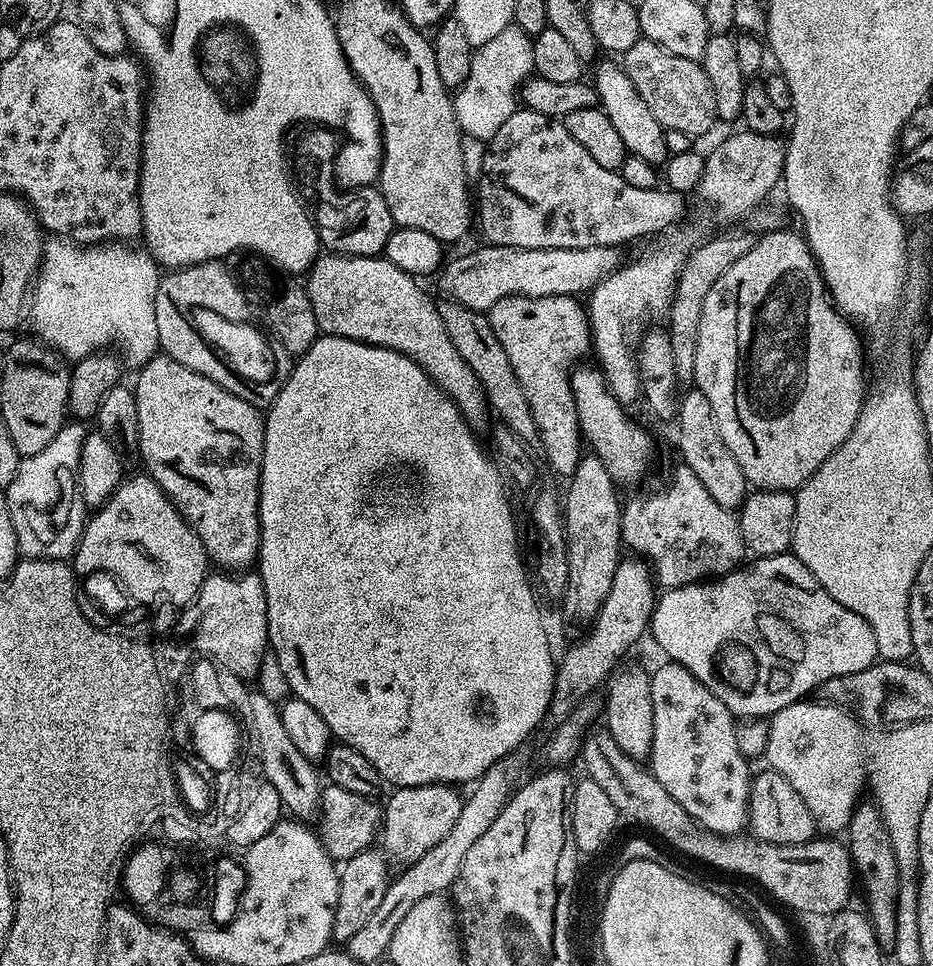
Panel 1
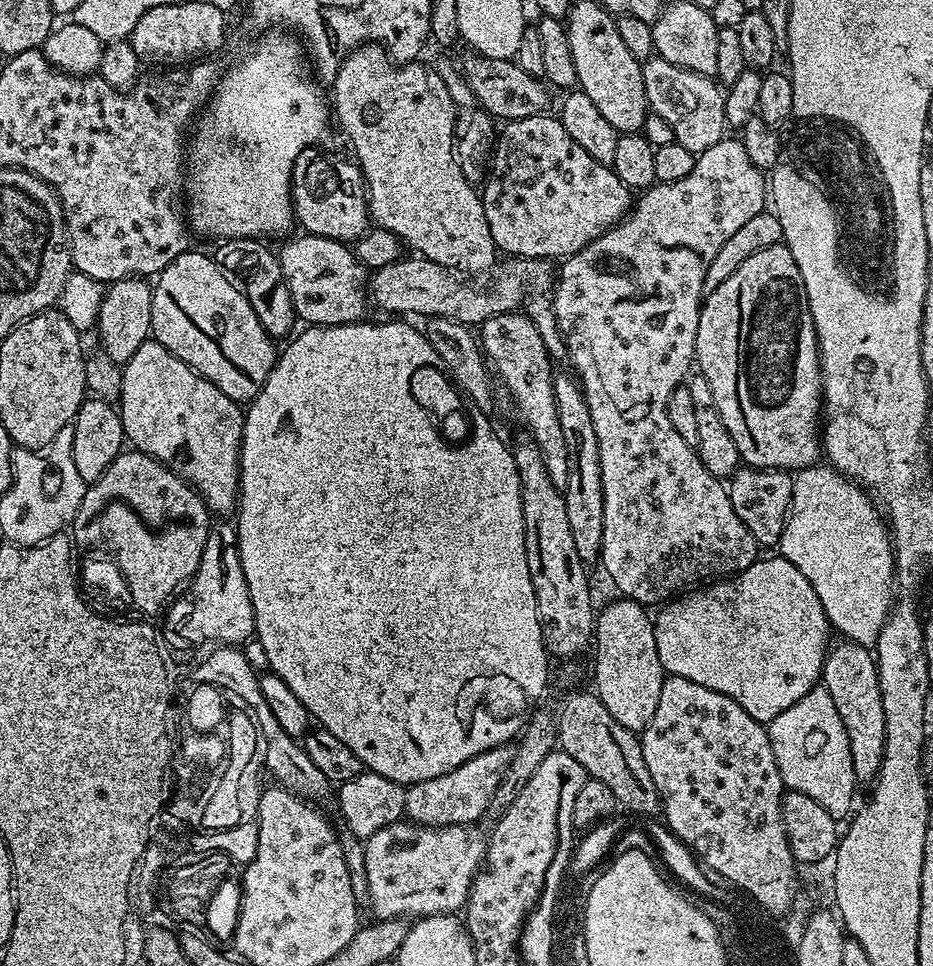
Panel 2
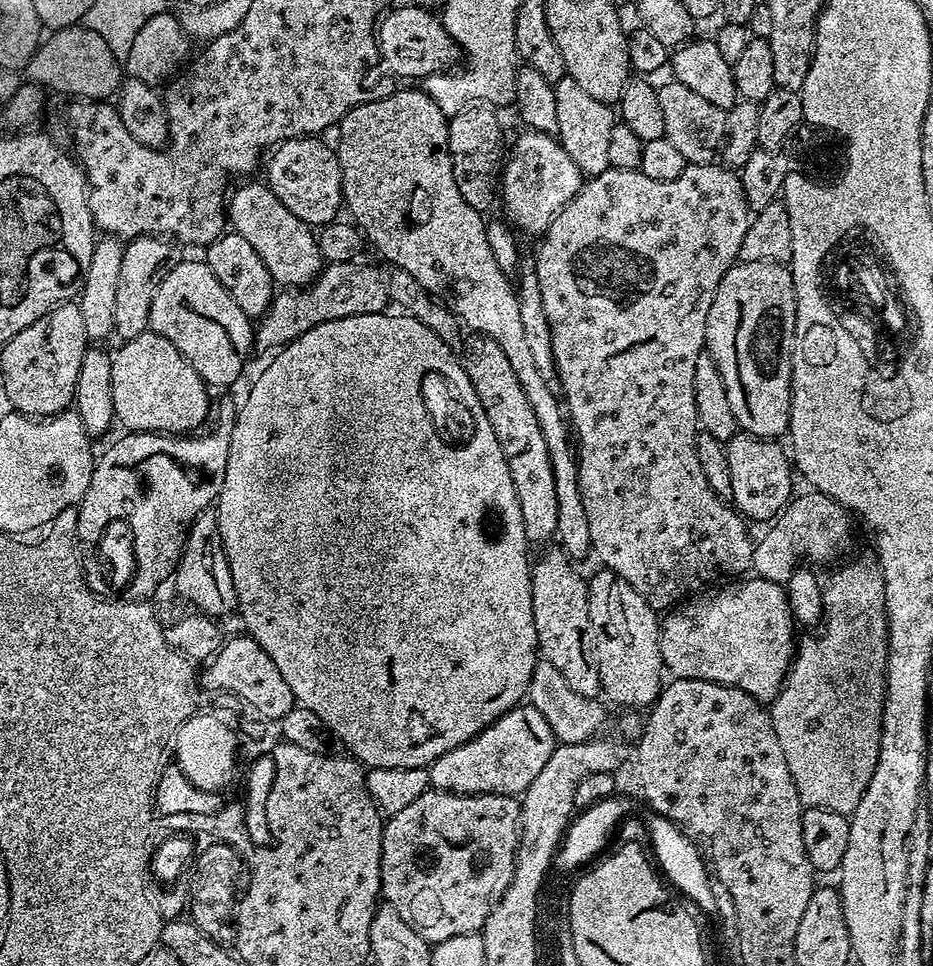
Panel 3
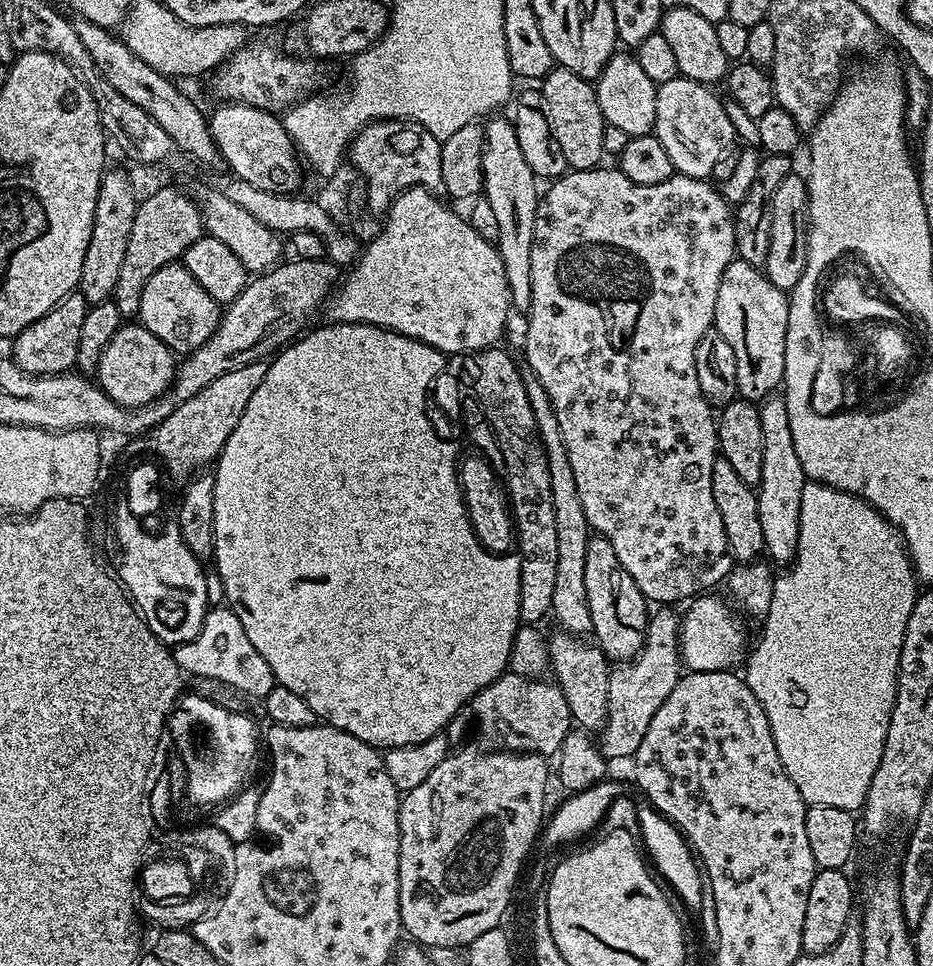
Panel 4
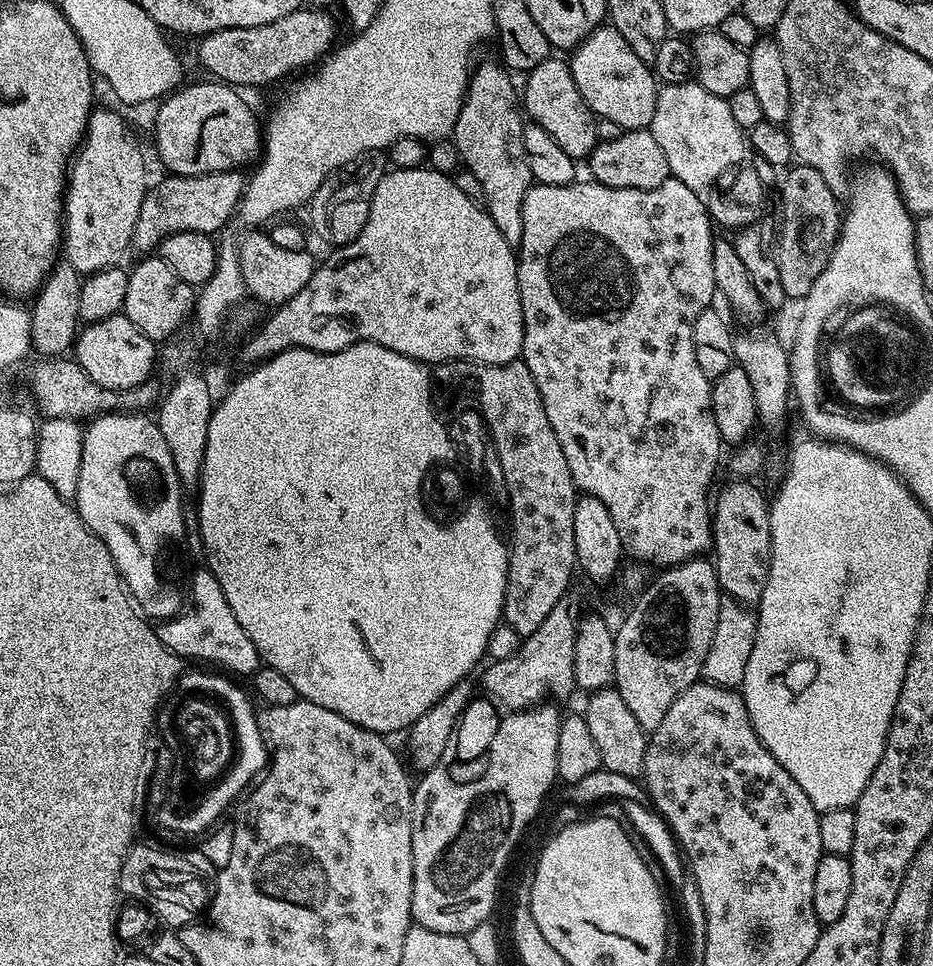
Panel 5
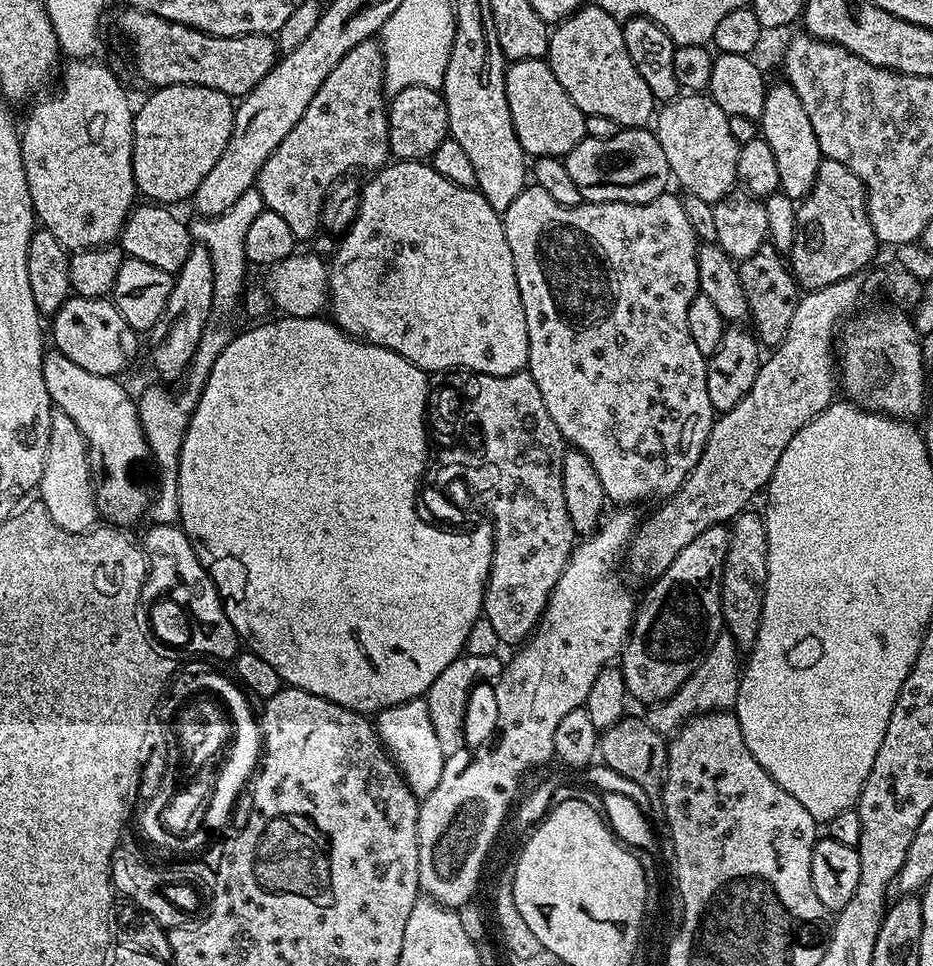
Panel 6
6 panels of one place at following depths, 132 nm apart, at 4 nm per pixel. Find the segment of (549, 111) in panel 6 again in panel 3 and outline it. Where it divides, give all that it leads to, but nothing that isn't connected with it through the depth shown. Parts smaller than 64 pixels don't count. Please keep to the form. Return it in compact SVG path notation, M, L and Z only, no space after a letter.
M563 76L554 85L554 103L557 111L557 132L560 144L574 158L574 166L578 166L585 177L591 178L602 174L609 168L610 130L618 123L618 116L609 105L594 98L584 87L578 86L574 78Z

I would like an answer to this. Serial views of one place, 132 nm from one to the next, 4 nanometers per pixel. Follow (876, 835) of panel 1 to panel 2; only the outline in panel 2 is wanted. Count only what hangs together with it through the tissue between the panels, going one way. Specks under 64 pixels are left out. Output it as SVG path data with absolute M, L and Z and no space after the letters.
M844 638L841 644L833 643L824 659L822 686L834 698L838 718L846 726L846 738L850 746L850 762L854 766L857 781L875 781L884 757L886 742L886 714L882 710L882 690L876 669L875 655L861 644Z

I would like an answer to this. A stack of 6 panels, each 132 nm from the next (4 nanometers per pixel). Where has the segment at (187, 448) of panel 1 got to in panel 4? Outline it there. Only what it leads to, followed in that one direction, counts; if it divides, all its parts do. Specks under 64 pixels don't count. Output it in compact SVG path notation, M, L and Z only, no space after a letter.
M128 322L116 331L114 338L110 338L110 346L102 350L94 376L100 389L114 398L114 402L123 408L137 408L146 406L146 402L154 402L156 396L171 386L177 367L178 360L172 349L150 334L143 324Z

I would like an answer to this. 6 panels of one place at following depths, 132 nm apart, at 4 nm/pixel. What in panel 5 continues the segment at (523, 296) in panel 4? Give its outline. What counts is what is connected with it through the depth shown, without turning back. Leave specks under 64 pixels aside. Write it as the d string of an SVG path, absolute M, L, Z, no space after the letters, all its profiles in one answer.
M477 63L469 75L468 91L464 93L456 123L454 148L463 167L478 178L484 195L482 204L494 226L502 230L502 238L506 238L508 244L516 246L522 238L522 202L534 181L524 149L526 120L522 115L522 100L517 85L515 88L508 77L509 69L503 63L495 63Z

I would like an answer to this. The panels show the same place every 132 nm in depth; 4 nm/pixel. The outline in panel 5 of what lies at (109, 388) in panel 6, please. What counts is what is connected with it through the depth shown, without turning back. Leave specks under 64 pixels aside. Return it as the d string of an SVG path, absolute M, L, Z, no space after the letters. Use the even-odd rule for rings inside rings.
M108 412L105 416L95 417L83 429L74 507L80 521L100 539L106 550L110 550L110 558L114 558L114 566L124 579L124 586L137 609L153 621L171 621L182 611L180 543L184 540L184 500L180 497L182 489L170 446L166 446L166 438L162 438L159 423L148 416L151 415L144 412ZM152 479L160 483L160 497L153 504L147 504L131 484L144 484Z

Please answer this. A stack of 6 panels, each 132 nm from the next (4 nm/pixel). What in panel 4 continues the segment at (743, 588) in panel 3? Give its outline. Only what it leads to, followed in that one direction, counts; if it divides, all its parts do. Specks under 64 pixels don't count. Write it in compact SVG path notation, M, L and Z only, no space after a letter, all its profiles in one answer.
M716 594L695 597L687 605L688 613L683 613L680 621L680 658L688 672L727 672L735 669L735 664L745 663L750 648L750 644L744 641L745 621L738 615L737 609L731 603L724 604L723 595L712 595Z

